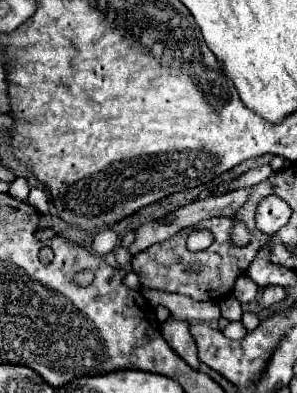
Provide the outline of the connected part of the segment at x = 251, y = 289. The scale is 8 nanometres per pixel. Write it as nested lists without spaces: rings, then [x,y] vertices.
[[[243,274],[243,276],[239,276],[239,278],[235,280],[233,296],[235,296],[241,304],[245,304],[245,302],[253,302],[253,298],[257,296],[257,290],[259,290],[259,286],[257,286],[251,278],[247,278],[247,276]]]

